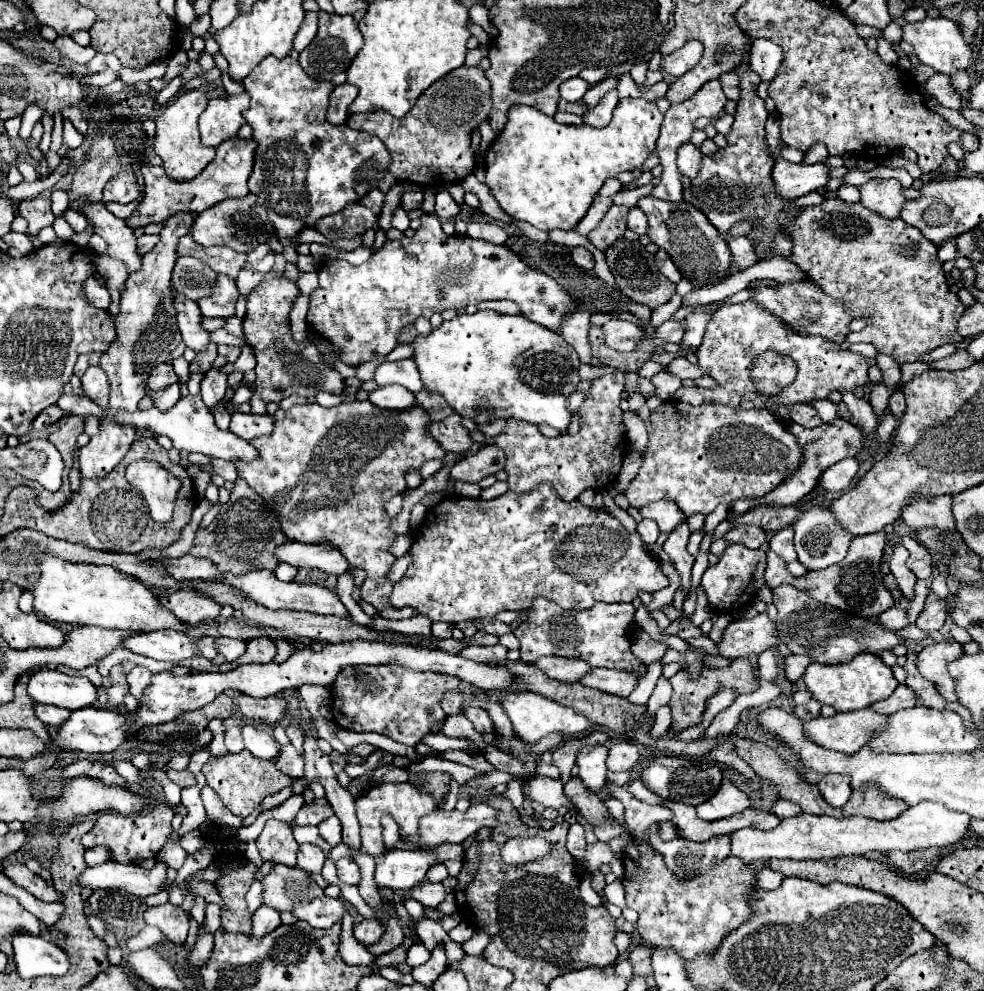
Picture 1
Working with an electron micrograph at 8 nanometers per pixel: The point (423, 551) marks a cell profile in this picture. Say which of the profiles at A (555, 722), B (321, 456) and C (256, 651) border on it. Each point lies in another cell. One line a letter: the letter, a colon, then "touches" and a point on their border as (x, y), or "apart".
A: apart
B: touches (402, 607)
C: apart

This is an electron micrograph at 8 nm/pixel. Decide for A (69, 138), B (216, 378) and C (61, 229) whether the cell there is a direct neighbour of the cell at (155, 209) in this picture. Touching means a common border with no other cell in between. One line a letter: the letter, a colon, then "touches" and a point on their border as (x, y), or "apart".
A: apart
B: apart
C: apart

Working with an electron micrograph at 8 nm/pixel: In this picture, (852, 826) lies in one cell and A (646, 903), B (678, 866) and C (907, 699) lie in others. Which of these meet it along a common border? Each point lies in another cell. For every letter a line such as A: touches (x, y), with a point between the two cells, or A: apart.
A: touches (741, 859)
B: touches (728, 845)
C: apart

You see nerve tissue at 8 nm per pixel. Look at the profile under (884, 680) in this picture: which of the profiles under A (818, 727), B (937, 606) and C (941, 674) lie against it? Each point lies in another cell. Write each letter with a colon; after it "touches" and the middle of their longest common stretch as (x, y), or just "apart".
A: touches (853, 710)
B: apart
C: apart

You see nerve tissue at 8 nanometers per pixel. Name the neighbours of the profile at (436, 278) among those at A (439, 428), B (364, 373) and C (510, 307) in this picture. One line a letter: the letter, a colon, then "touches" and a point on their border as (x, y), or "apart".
A: apart
B: touches (369, 359)
C: touches (502, 299)

